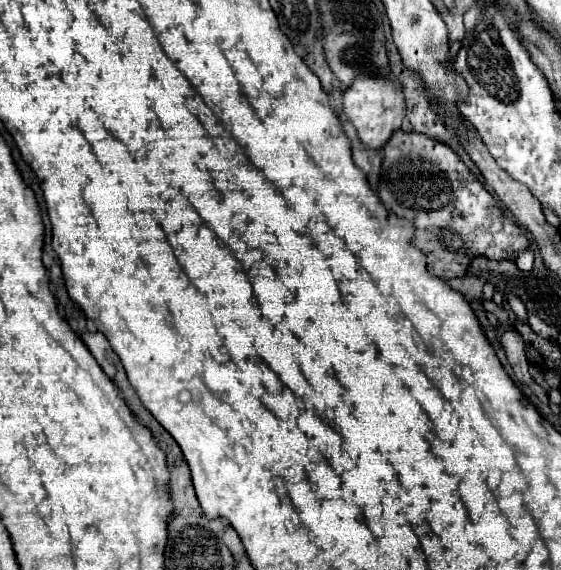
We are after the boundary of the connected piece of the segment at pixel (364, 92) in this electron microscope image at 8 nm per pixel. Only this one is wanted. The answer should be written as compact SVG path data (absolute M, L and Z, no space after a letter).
M356 78L344 92L344 114L354 124L358 138L366 148L382 150L390 136L400 128L406 116L406 104L400 86L396 86L390 78Z

